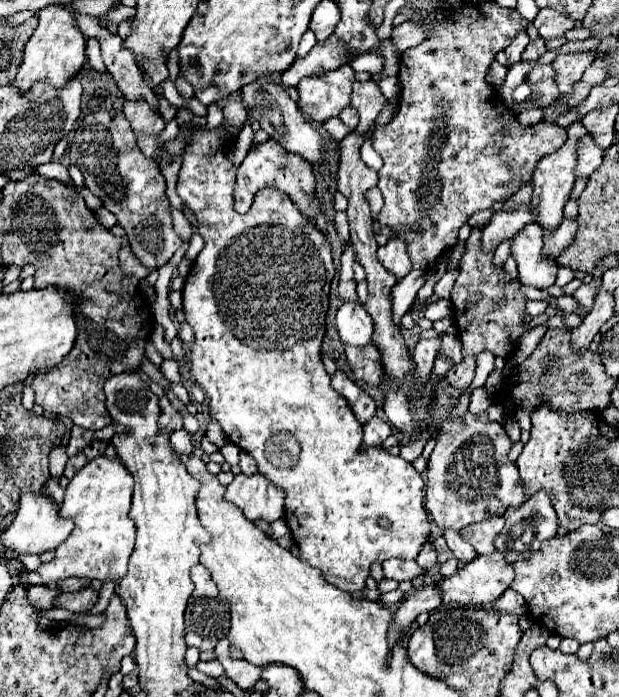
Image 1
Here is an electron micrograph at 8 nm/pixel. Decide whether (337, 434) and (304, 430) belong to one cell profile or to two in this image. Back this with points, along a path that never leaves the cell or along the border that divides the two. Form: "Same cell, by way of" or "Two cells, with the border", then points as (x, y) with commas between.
Same cell, by way of (320, 436)

